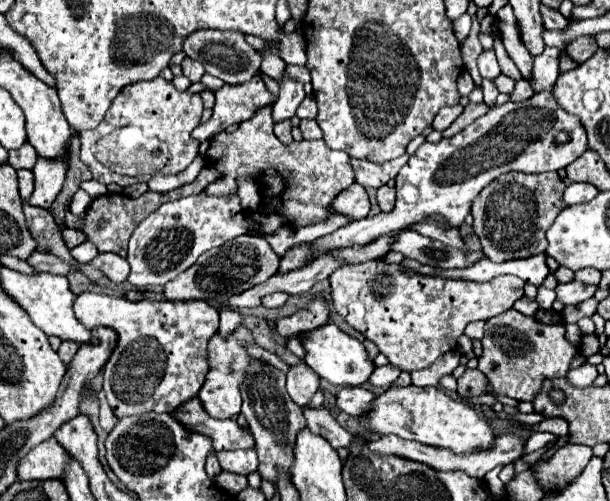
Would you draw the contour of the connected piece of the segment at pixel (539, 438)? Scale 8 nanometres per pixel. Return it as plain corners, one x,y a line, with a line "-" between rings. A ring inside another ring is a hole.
534,432
524,446
524,455
545,447
559,437
549,432

